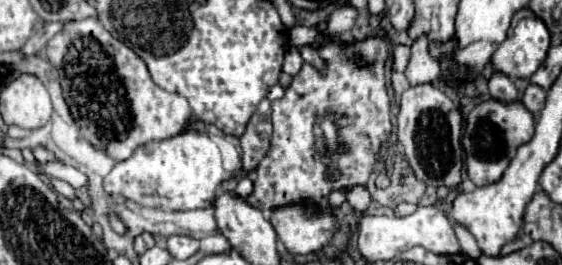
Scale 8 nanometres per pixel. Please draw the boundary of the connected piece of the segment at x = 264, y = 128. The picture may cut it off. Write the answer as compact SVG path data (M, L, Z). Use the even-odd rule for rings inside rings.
M263 99L247 123L241 137L243 149L243 169L251 171L265 157L271 141L271 101Z

